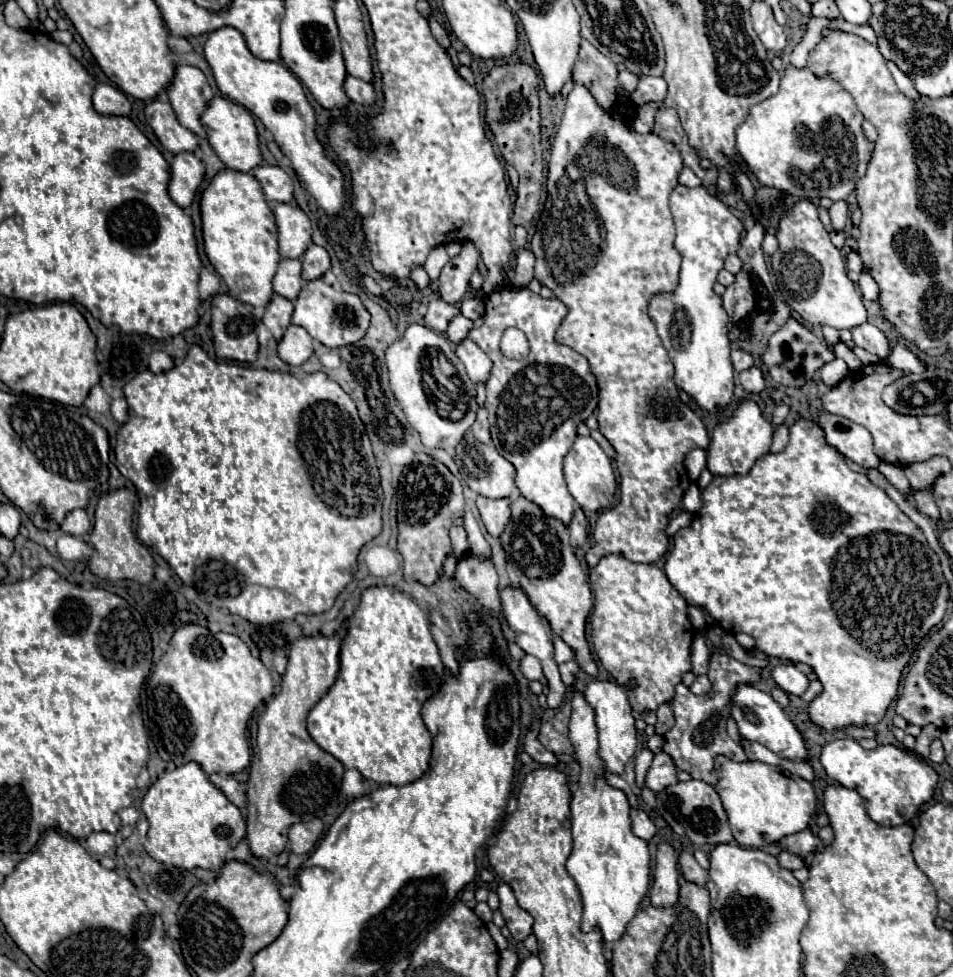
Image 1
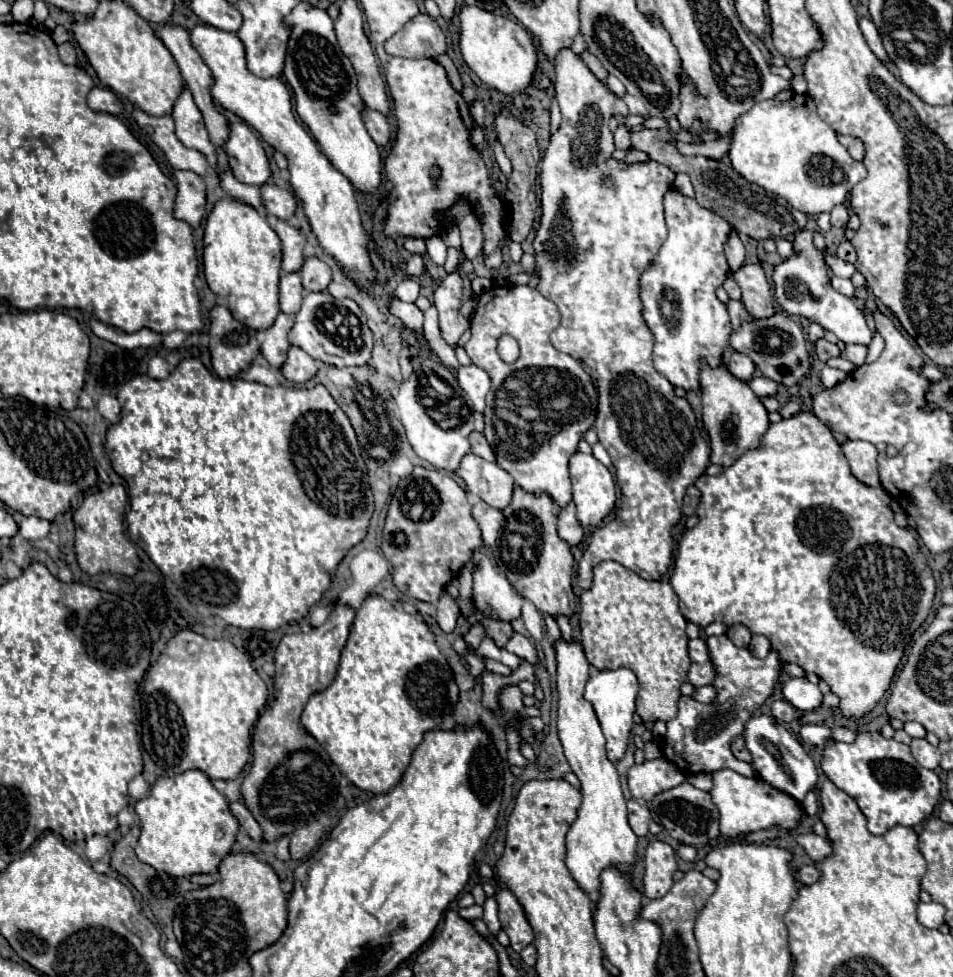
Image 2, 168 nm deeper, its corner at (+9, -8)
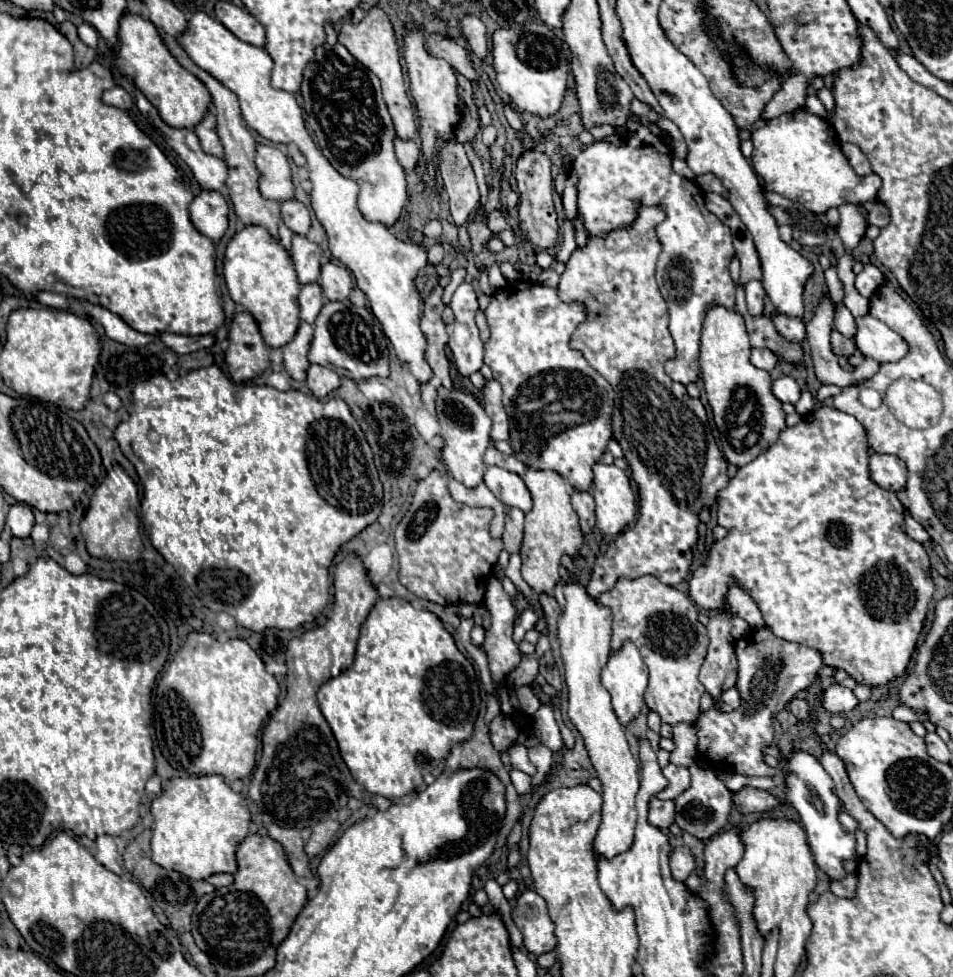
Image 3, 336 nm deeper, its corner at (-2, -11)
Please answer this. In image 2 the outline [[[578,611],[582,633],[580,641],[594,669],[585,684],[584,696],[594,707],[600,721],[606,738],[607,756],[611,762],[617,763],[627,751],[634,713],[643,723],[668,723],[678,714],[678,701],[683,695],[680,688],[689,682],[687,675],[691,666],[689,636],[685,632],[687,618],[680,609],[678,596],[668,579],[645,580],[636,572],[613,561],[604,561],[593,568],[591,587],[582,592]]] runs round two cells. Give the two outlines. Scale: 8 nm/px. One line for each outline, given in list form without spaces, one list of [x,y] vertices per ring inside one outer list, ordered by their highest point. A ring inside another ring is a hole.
[[[604,561],[593,568],[591,587],[582,592],[578,611],[582,633],[580,641],[591,667],[594,670],[630,668],[636,673],[639,682],[635,713],[643,723],[668,723],[672,720],[678,714],[678,701],[683,695],[680,688],[685,682],[689,682],[687,675],[691,661],[688,651],[689,636],[685,632],[687,618],[680,609],[678,596],[670,581],[666,578],[645,580],[618,562]]]
[[[625,667],[611,670],[592,670],[590,679],[585,684],[584,696],[596,711],[600,727],[606,738],[607,756],[613,763],[620,761],[627,751],[628,739],[633,728],[632,718],[634,718],[638,689],[639,682],[636,673]]]

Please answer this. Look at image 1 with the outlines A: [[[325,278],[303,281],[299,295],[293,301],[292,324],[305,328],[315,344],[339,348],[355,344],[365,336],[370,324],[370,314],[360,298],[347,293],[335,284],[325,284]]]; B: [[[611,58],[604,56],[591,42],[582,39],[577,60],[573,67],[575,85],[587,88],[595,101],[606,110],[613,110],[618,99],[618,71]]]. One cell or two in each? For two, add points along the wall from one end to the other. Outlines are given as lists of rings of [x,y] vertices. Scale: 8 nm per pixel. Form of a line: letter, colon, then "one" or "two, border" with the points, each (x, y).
A: one
B: one

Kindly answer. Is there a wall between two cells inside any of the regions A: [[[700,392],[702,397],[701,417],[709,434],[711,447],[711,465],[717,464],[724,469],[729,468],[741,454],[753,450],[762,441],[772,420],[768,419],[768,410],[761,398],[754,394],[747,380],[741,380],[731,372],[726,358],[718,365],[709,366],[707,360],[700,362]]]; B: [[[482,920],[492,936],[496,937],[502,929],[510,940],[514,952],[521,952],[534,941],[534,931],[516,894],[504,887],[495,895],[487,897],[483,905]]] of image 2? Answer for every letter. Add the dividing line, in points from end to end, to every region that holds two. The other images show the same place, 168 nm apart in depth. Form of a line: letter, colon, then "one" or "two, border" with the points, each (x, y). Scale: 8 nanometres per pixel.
A: one
B: two, border (495, 895), (498, 908), (497, 916), (503, 928)

